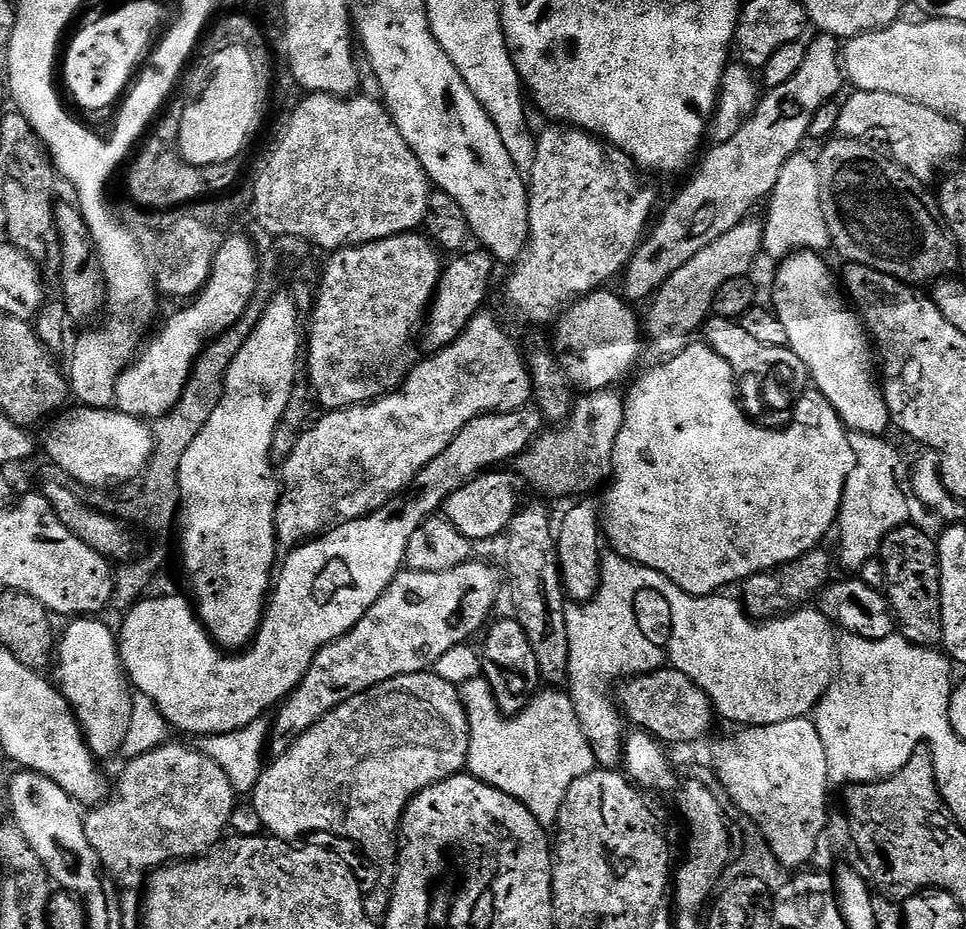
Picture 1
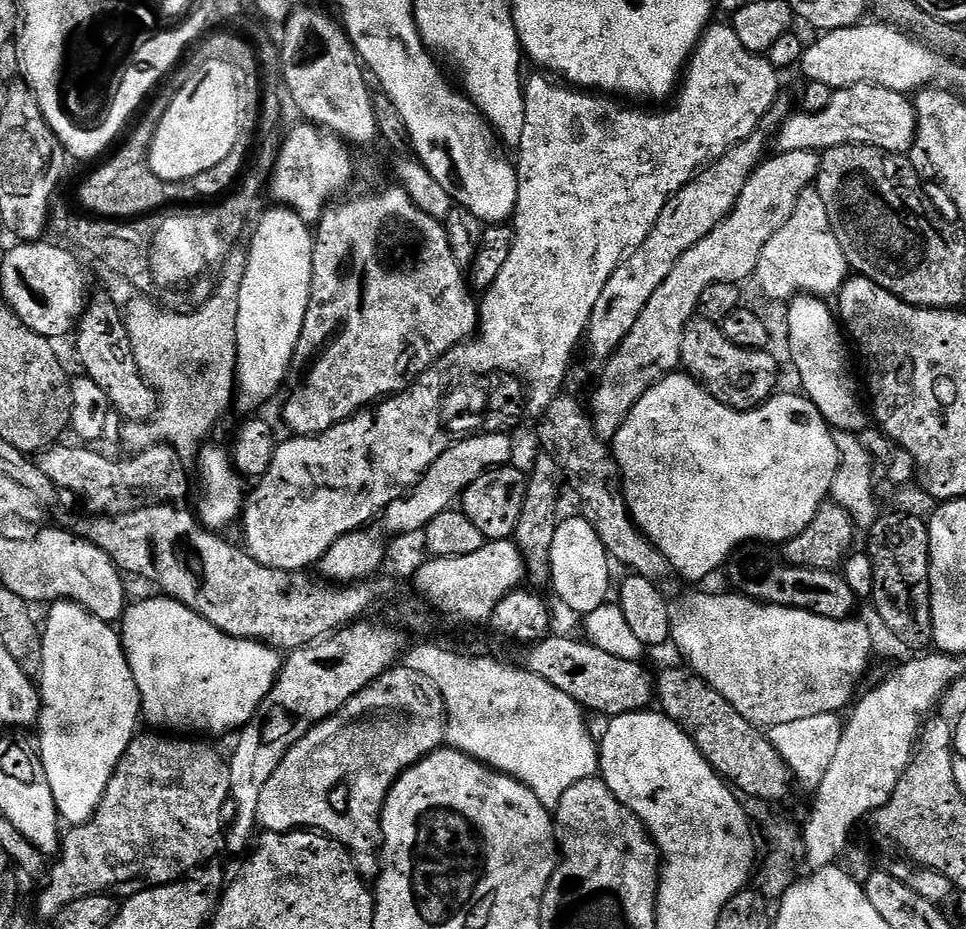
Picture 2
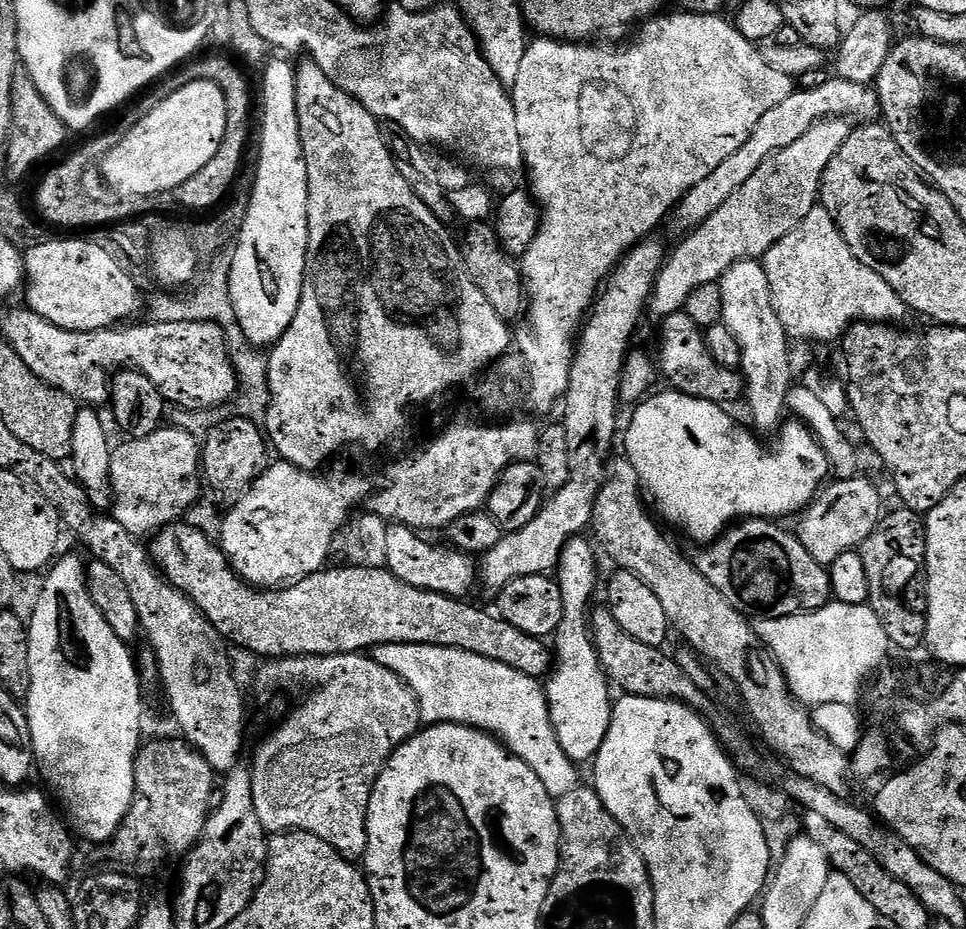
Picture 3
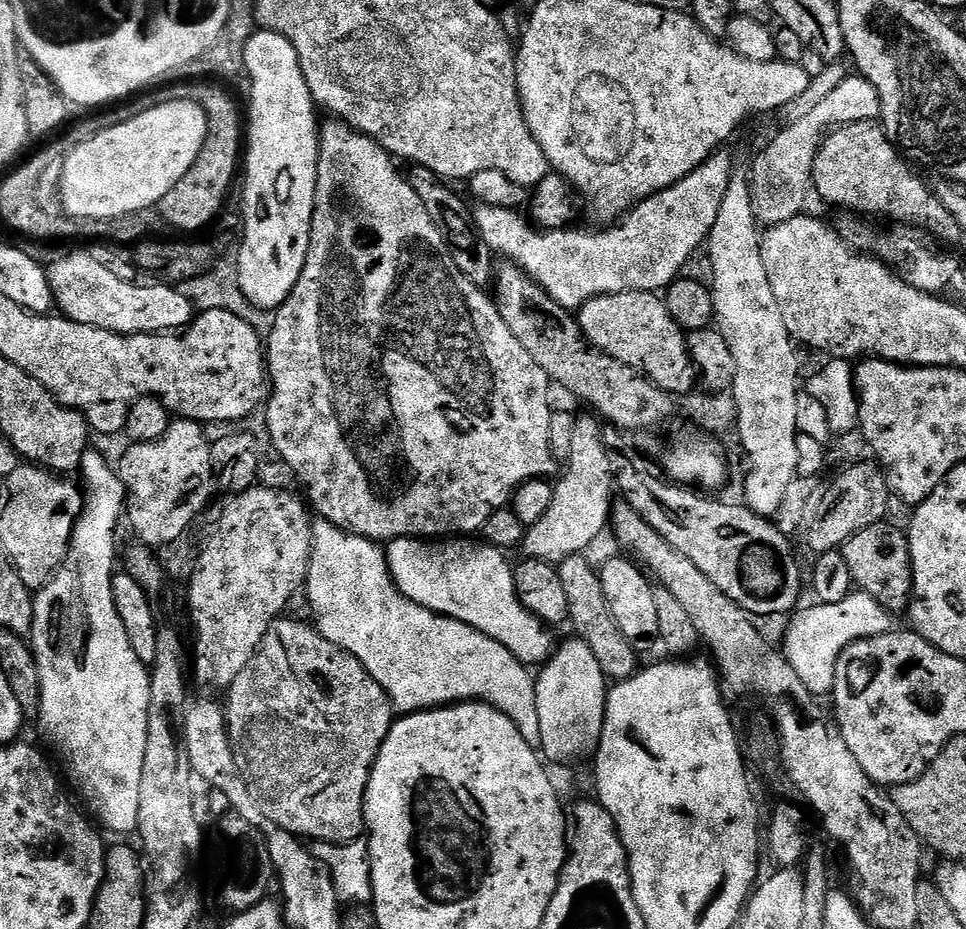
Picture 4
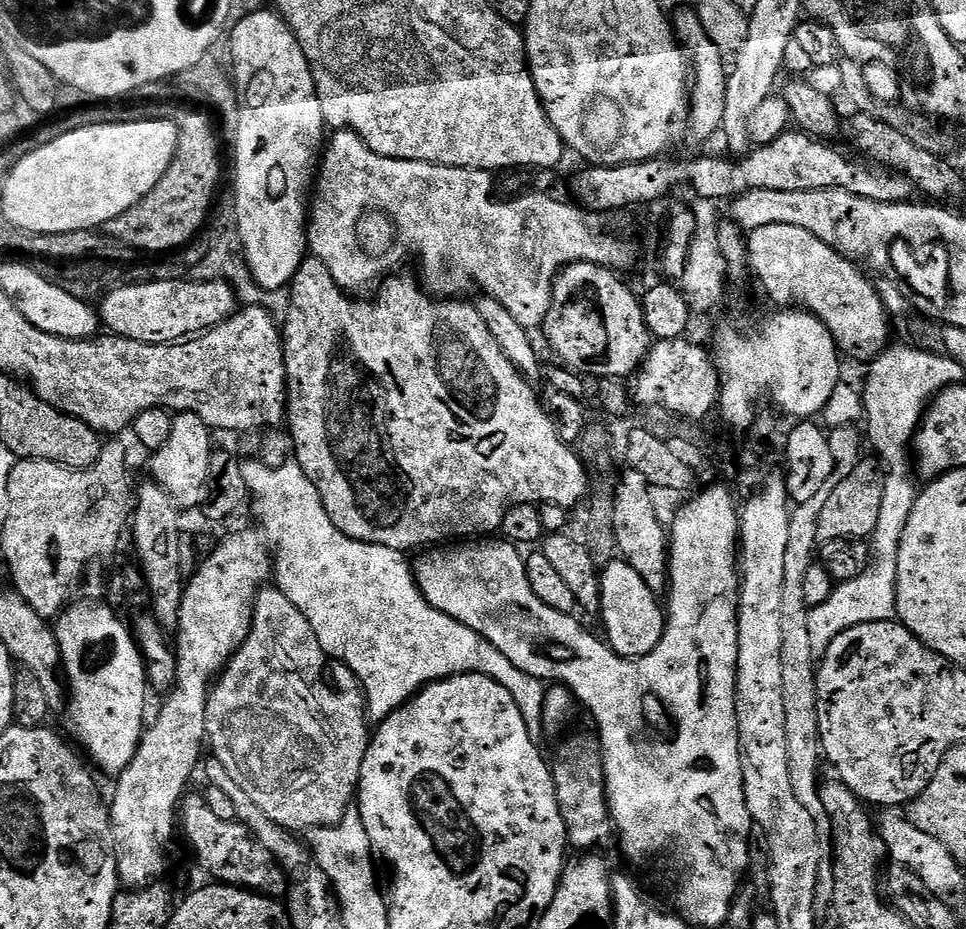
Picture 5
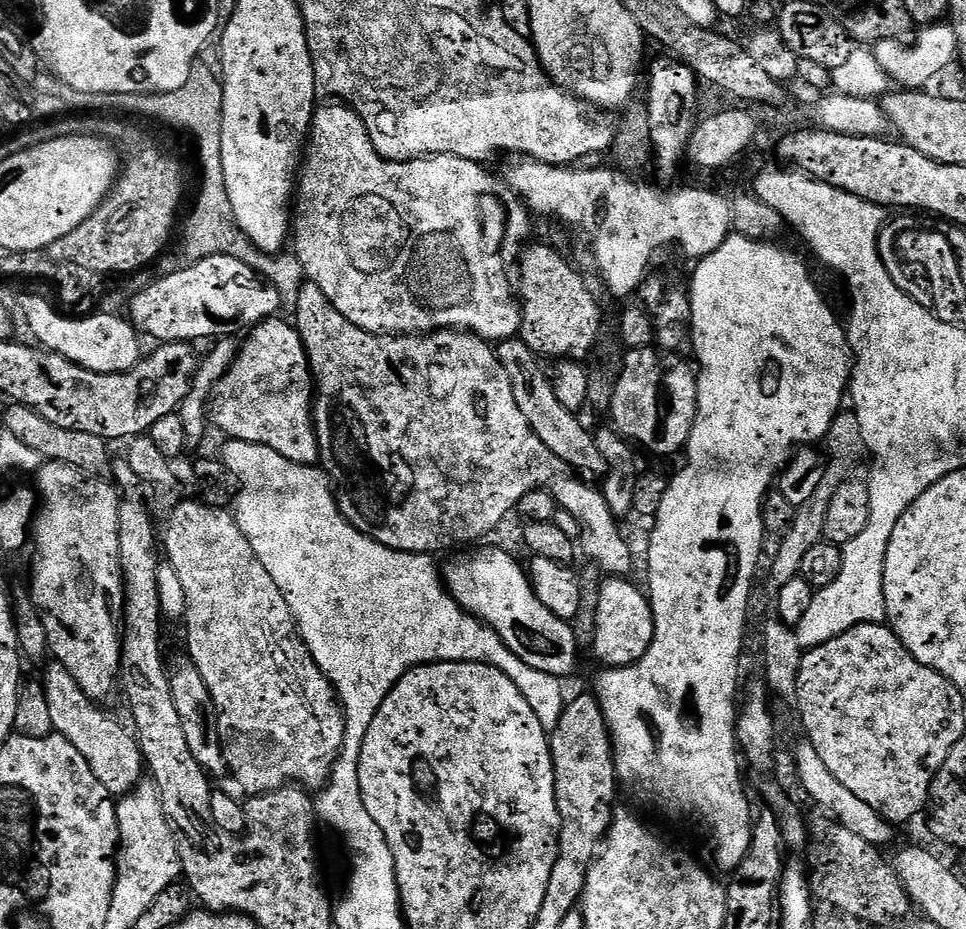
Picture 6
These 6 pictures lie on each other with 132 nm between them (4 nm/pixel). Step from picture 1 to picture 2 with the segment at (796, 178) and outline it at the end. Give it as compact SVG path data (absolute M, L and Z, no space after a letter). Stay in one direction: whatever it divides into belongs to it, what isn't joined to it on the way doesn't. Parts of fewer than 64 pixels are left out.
M814 186L802 190L786 226L762 246L762 258L758 258L754 277L755 283L760 283L759 291L770 300L781 302L791 302L796 296L803 295L832 298L839 293L849 275L848 259L842 254L822 194L818 194Z

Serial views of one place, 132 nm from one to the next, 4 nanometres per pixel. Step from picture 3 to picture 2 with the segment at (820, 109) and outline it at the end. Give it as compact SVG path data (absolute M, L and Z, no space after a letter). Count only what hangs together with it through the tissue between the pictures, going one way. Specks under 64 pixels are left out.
M855 84L835 89L830 104L821 113L800 110L789 115L775 133L774 148L776 144L777 153L806 150L820 154L825 148L837 148L843 144L871 144L884 152L908 154L914 141L916 110L905 93L876 88L872 84Z

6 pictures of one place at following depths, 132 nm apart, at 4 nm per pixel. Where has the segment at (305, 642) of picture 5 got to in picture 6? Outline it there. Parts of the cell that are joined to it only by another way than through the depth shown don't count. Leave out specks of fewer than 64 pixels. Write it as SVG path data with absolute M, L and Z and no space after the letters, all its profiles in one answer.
M181 499L176 507L171 509L168 529L162 532L162 552L167 563L178 570L178 578L182 582L182 590L186 594L186 610L182 617L184 628L188 631L188 648L186 655L198 666L198 674L202 674L202 682L210 690L210 698L214 698L214 706L218 710L218 726L220 741L224 747L224 757L228 763L228 772L233 776L248 794L273 792L275 788L284 787L286 782L295 782L308 790L319 790L328 782L334 762L338 758L341 746L344 745L344 712L340 709L340 700L336 696L334 686L318 670L310 650L300 637L294 618L290 614L290 606L286 606L286 598L282 598L282 590L274 586L274 578L266 574L266 566L258 562L258 554L254 554L254 546L246 542L246 534L238 526L235 515L227 507L205 504L199 499Z

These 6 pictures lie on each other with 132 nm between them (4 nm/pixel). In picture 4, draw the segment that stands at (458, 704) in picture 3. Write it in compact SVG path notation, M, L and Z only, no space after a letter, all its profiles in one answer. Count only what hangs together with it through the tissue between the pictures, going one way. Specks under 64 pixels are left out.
M317 519L312 526L312 561L308 563L307 592L308 604L316 615L316 631L322 634L322 638L334 642L334 646L346 650L362 662L370 678L382 686L397 713L423 712L445 704L478 700L506 714L506 718L518 726L528 744L539 745L538 702L533 673L528 673L531 671L525 664L514 658L506 646L494 642L494 638L449 616L439 616L437 612L426 610L396 591L385 549L377 541L344 532L330 522Z

